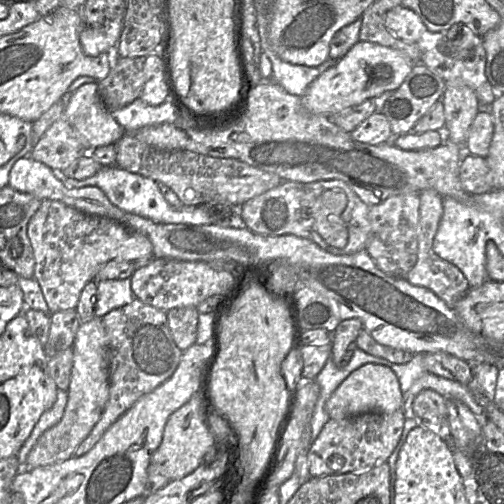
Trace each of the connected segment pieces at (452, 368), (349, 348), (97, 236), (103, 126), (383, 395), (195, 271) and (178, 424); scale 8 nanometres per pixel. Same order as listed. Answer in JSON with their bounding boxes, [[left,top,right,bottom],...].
[[423,353,484,401],[331,318,362,368],[27,200,153,313],[63,82,126,150],[326,364,404,420],[131,259,234,312],[150,392,212,481]]

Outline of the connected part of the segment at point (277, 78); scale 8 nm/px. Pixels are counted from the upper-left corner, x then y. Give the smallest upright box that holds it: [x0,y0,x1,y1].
[263,38,321,97]

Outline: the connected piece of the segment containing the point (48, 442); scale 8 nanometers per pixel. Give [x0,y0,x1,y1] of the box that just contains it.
[22,317,109,470]

